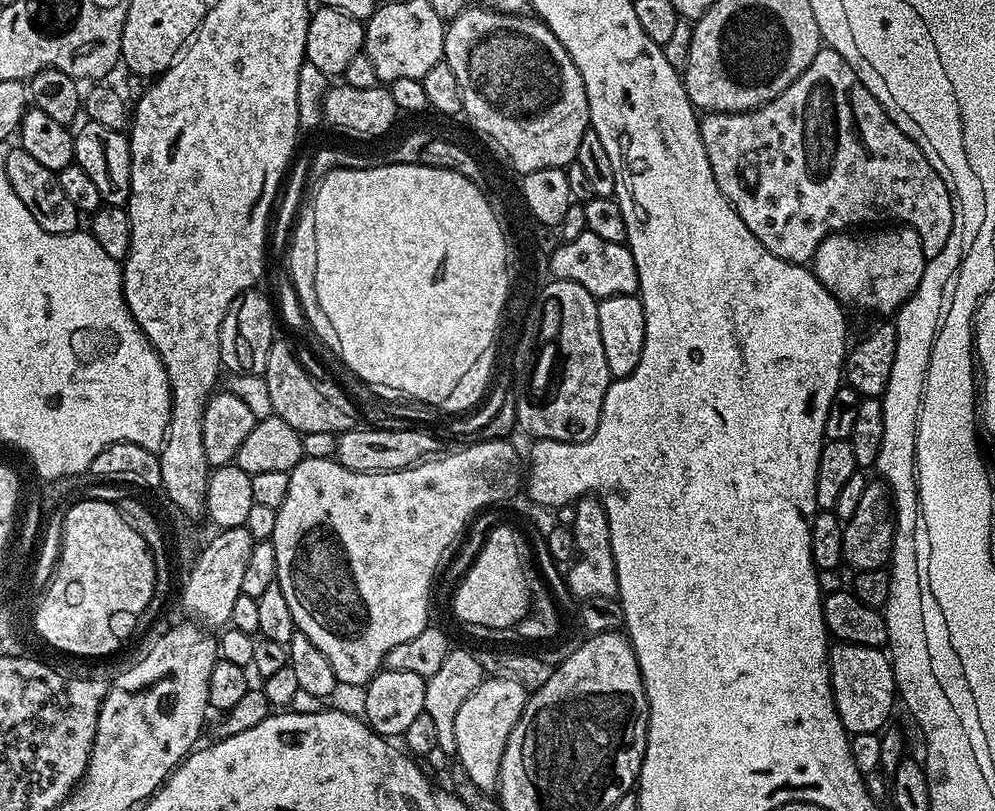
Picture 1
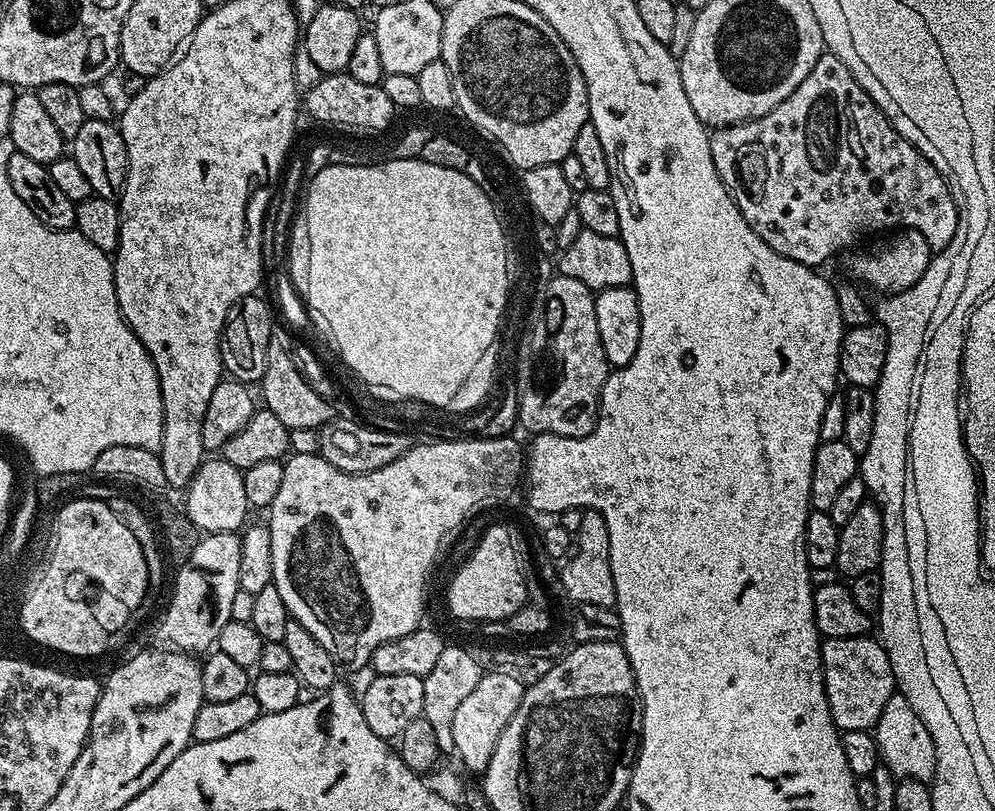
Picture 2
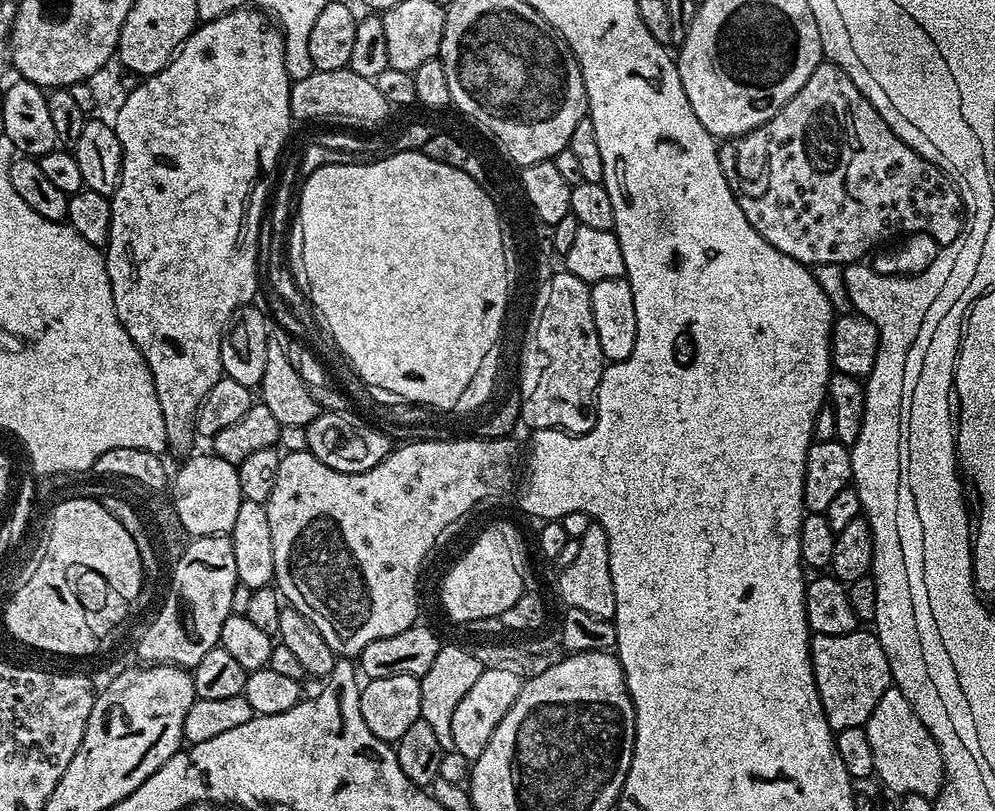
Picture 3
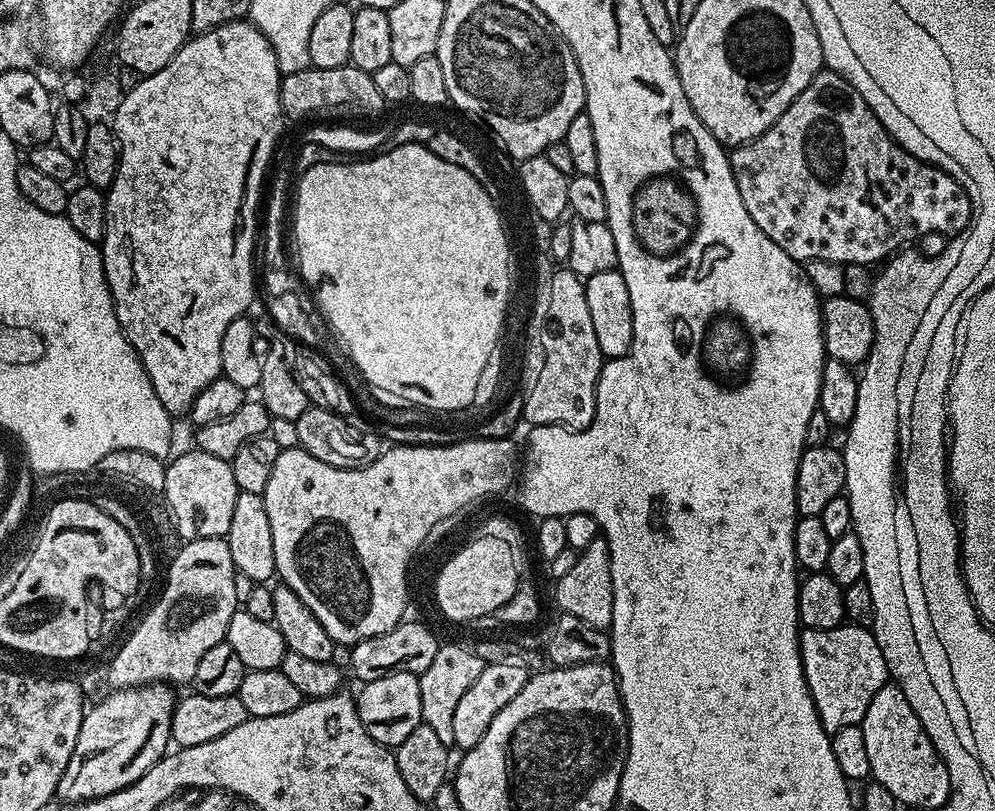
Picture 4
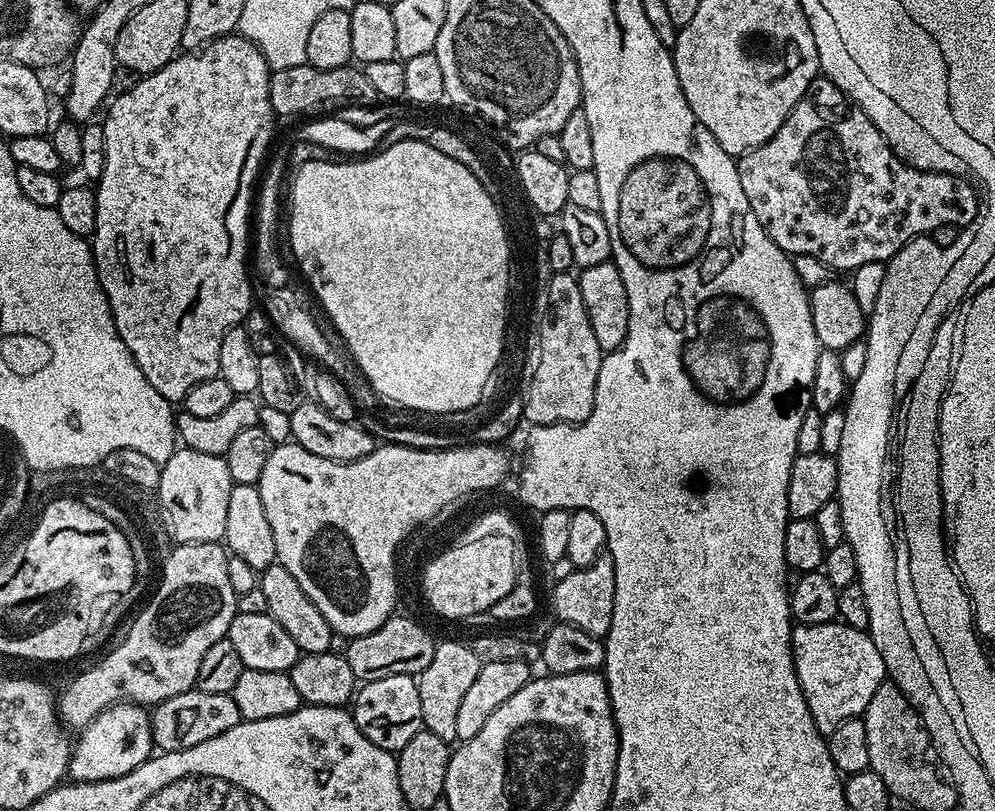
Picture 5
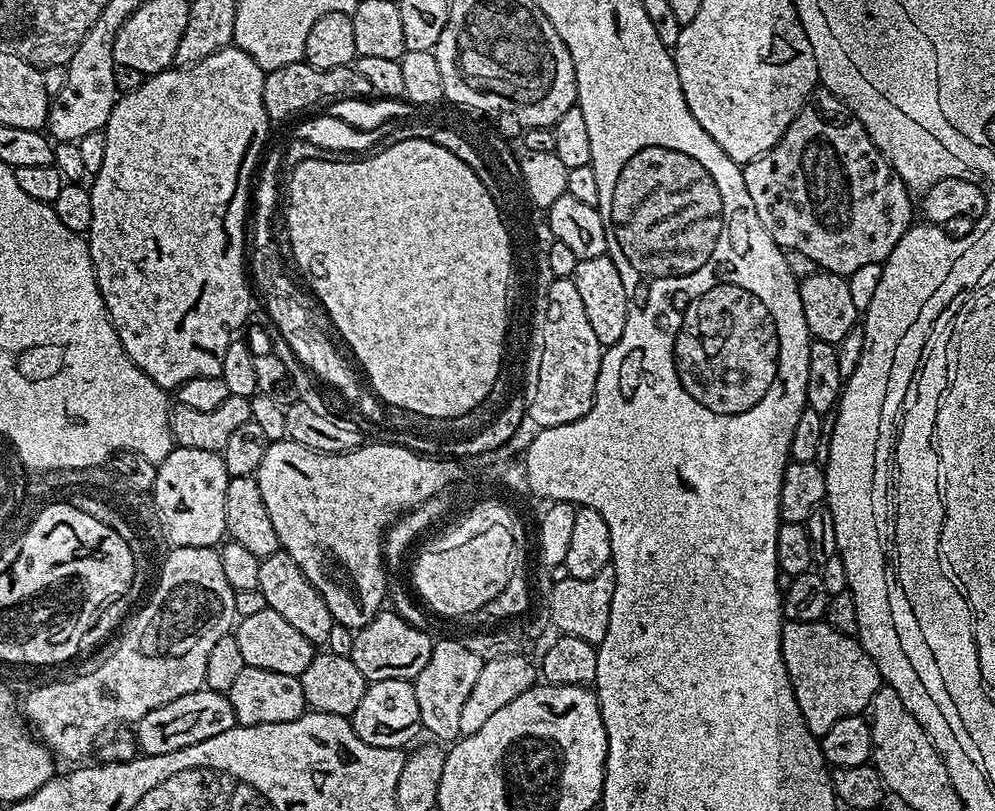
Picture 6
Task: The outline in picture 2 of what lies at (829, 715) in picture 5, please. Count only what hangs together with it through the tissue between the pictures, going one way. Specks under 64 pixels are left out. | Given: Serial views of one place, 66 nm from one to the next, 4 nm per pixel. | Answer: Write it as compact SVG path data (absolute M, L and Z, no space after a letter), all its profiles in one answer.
M871 635L854 638L827 638L820 645L824 667L824 689L830 714L841 733L875 729L882 708L897 691L896 679L884 645Z

